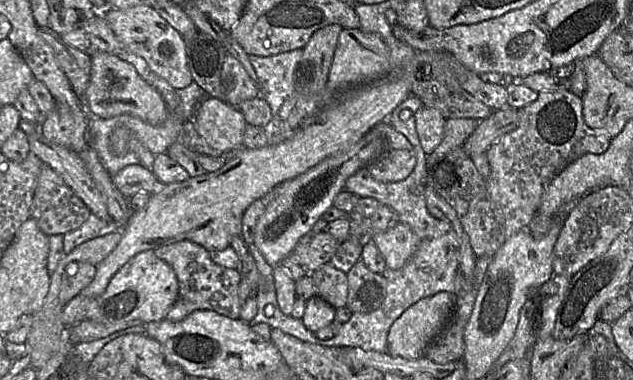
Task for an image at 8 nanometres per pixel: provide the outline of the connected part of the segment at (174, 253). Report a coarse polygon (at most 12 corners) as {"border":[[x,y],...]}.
{"border":[[182,240],[154,249],[179,293],[166,315],[240,318],[238,269]]}

